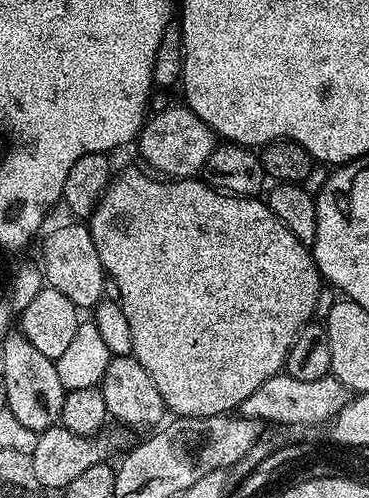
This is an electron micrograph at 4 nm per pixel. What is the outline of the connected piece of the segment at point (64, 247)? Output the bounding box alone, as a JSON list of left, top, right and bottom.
[40,220,108,308]

